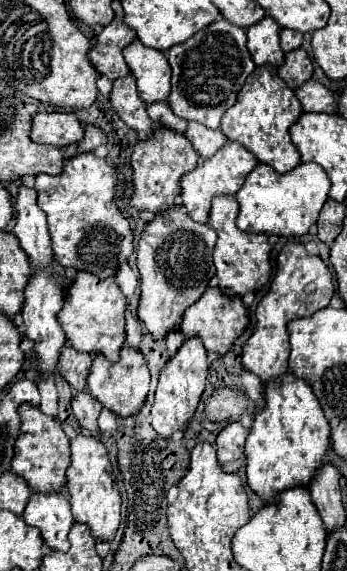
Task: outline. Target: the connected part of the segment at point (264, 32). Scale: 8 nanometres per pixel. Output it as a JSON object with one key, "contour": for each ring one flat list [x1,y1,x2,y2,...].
{"contour":[[263,18,257,26,251,26,247,30,247,48,257,66,261,64,273,64,281,66,283,64,283,50,279,46,279,26,273,22,273,18]]}

